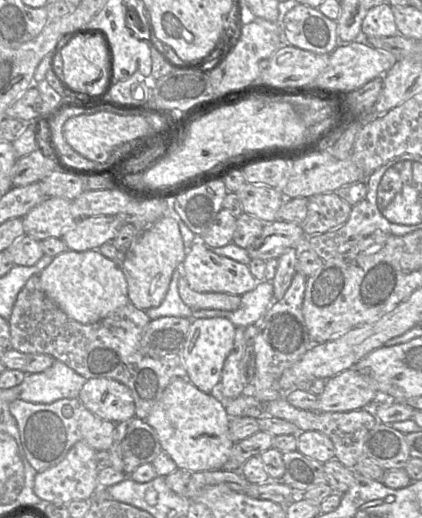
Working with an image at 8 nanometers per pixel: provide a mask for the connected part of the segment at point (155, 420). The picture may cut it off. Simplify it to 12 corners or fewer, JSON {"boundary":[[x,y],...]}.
{"boundary":[[176,378],[145,421],[177,468],[222,470],[224,405]]}

